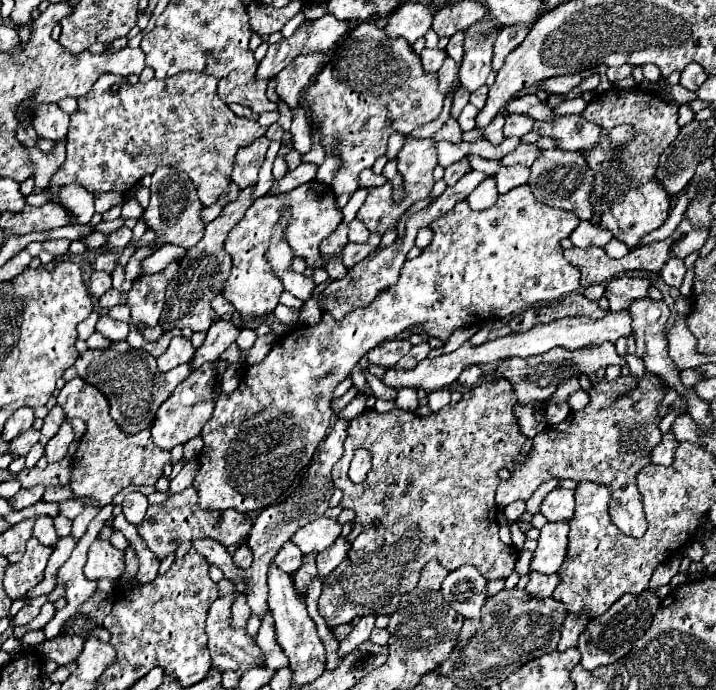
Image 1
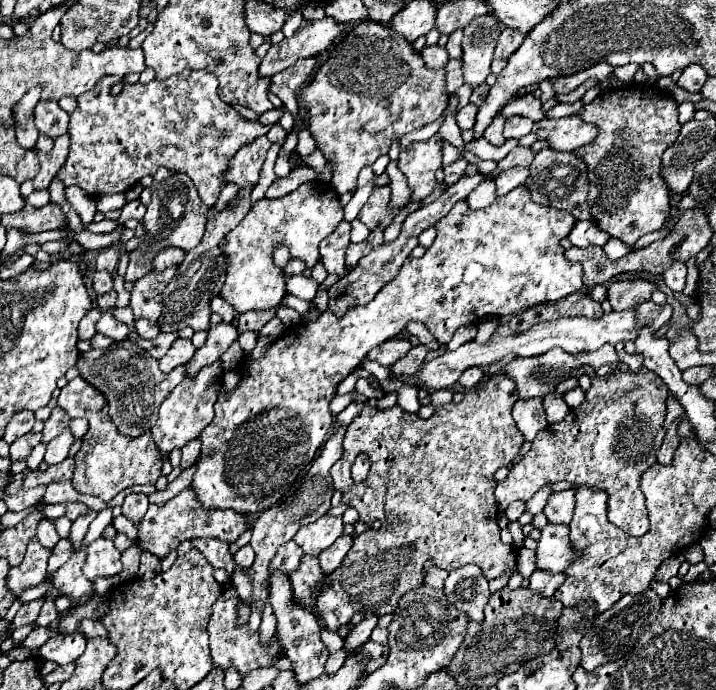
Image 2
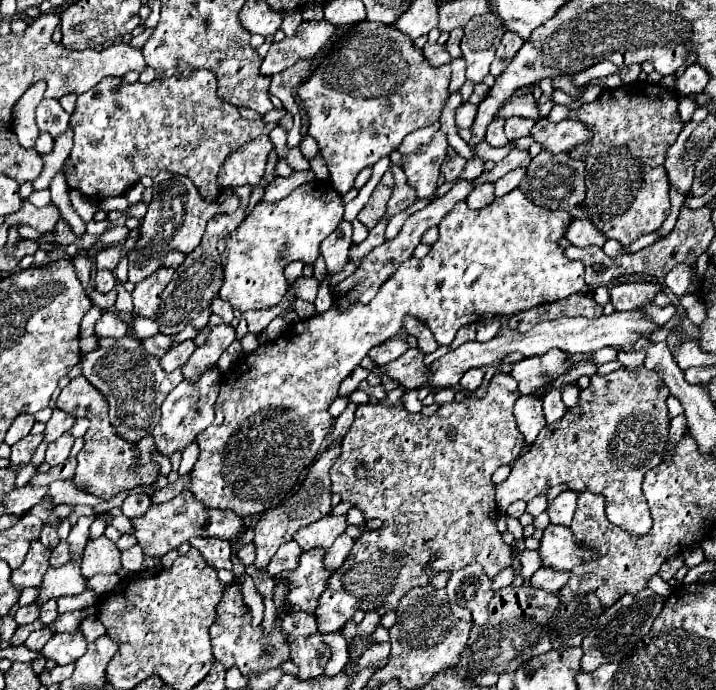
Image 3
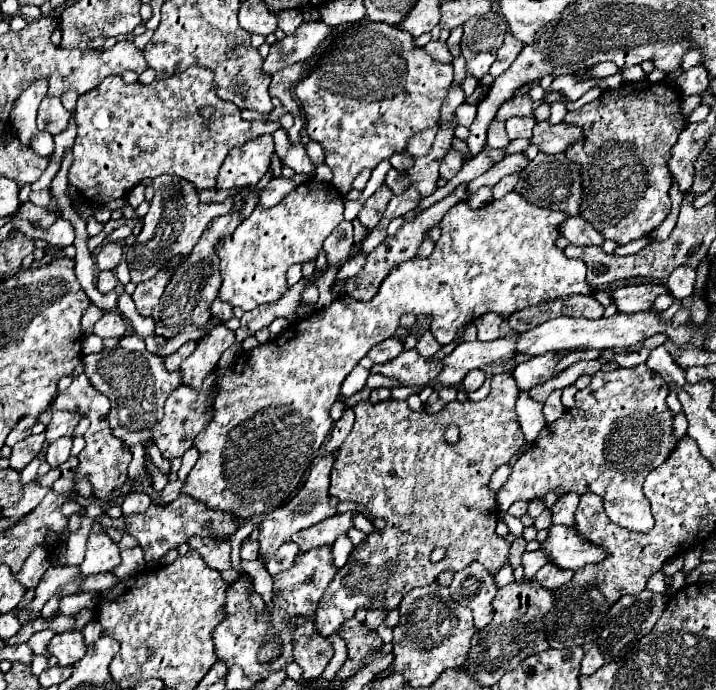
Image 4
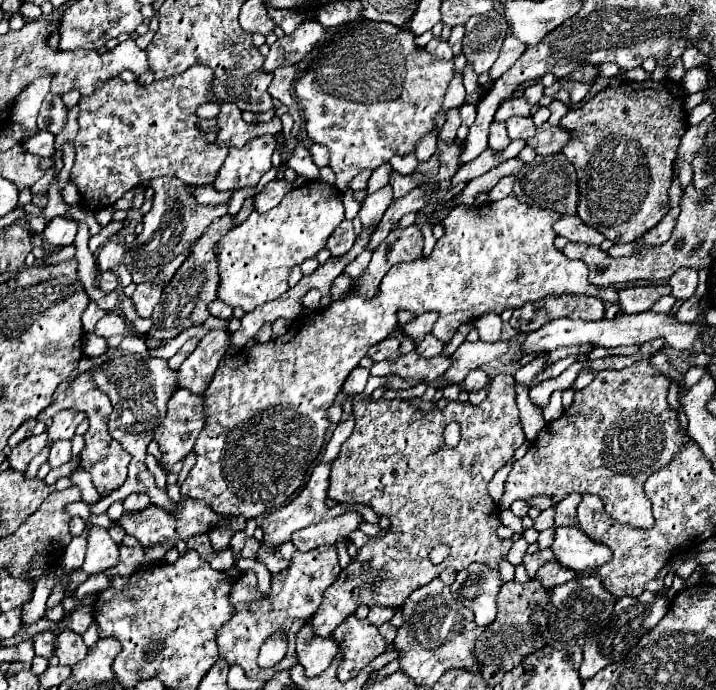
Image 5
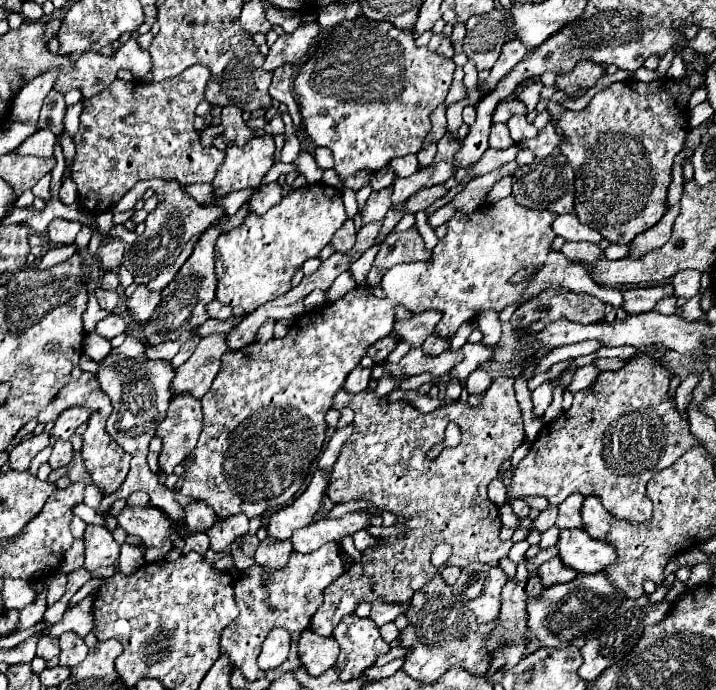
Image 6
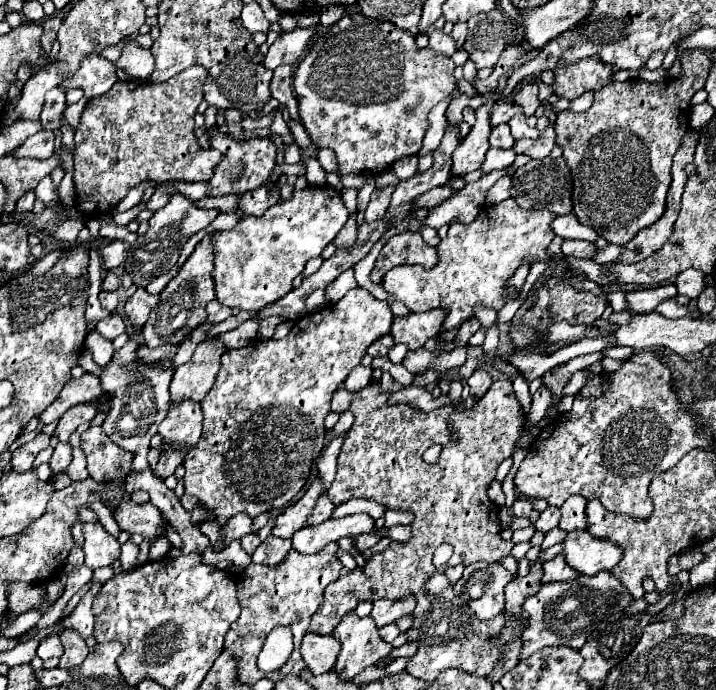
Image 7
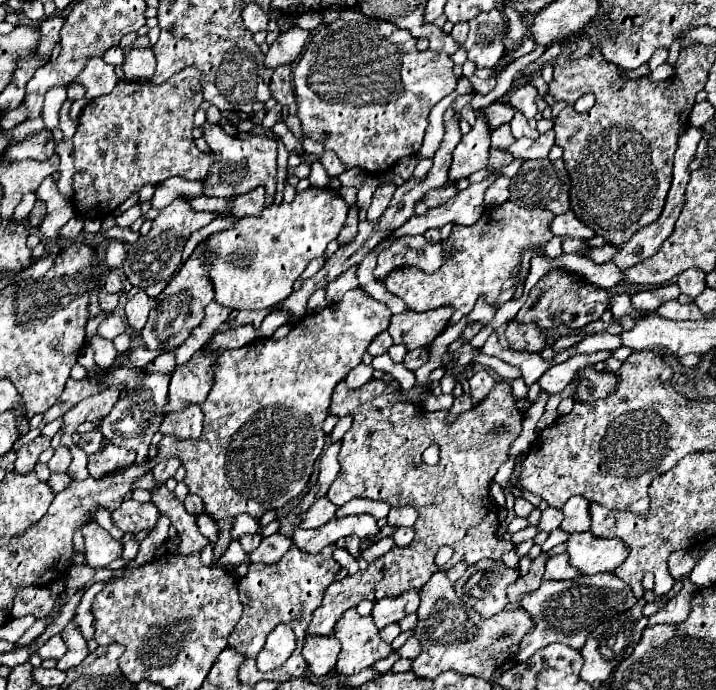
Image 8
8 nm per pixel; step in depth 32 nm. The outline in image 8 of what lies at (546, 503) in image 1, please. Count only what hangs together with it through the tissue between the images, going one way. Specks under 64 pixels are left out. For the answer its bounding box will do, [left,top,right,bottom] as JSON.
[560,496,590,532]

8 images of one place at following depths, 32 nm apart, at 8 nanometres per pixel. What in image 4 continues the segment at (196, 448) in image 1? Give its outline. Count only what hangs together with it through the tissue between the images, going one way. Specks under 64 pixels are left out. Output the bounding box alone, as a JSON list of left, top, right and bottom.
[178,446,199,481]

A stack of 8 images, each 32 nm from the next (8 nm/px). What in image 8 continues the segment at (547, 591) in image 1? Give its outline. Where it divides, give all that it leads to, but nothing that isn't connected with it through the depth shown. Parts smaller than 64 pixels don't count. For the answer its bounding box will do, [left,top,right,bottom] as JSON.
[544,554,580,580]

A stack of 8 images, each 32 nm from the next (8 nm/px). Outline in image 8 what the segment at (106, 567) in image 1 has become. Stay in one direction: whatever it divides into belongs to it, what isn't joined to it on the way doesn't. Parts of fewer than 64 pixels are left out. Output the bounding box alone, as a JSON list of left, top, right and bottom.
[82,522,122,568]

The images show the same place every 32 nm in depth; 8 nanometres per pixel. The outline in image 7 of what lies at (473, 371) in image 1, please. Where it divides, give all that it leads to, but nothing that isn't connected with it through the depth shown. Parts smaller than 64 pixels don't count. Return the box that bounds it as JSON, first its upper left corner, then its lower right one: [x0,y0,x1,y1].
[468,370,492,398]

